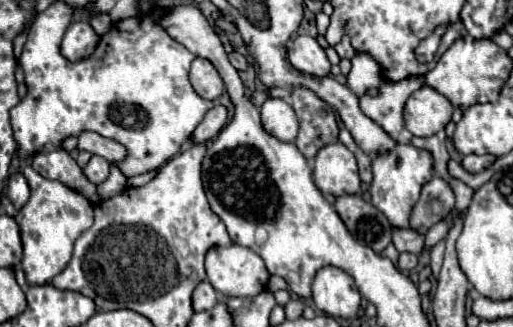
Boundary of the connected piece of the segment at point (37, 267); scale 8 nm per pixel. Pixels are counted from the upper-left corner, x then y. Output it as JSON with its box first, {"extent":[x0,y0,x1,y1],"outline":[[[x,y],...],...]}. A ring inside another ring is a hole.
{"extent":[16,166,94,286],"outline":[[[30,166],[24,170],[24,176],[30,184],[32,196],[16,214],[24,244],[22,268],[28,284],[42,286],[48,284],[56,274],[60,274],[70,262],[76,238],[92,226],[94,204],[88,202],[88,198],[84,198],[80,192],[68,188],[66,184],[40,176]]]}

